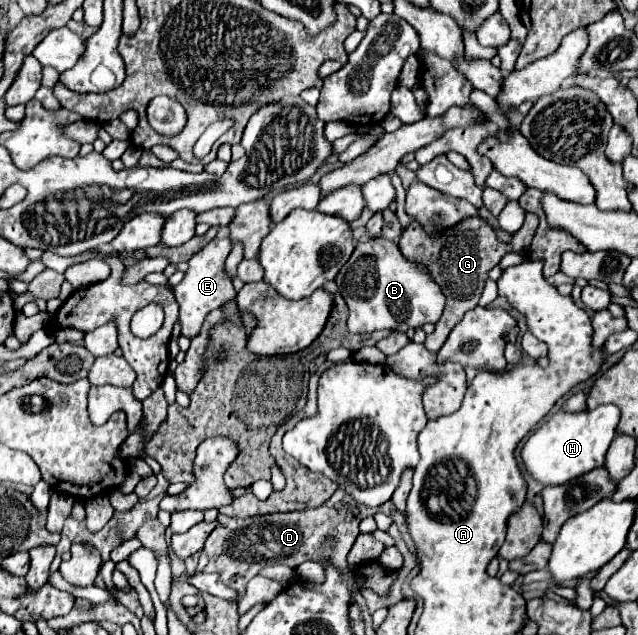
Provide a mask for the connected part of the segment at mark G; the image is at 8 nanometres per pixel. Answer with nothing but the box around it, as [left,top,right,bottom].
[398,214,538,352]

